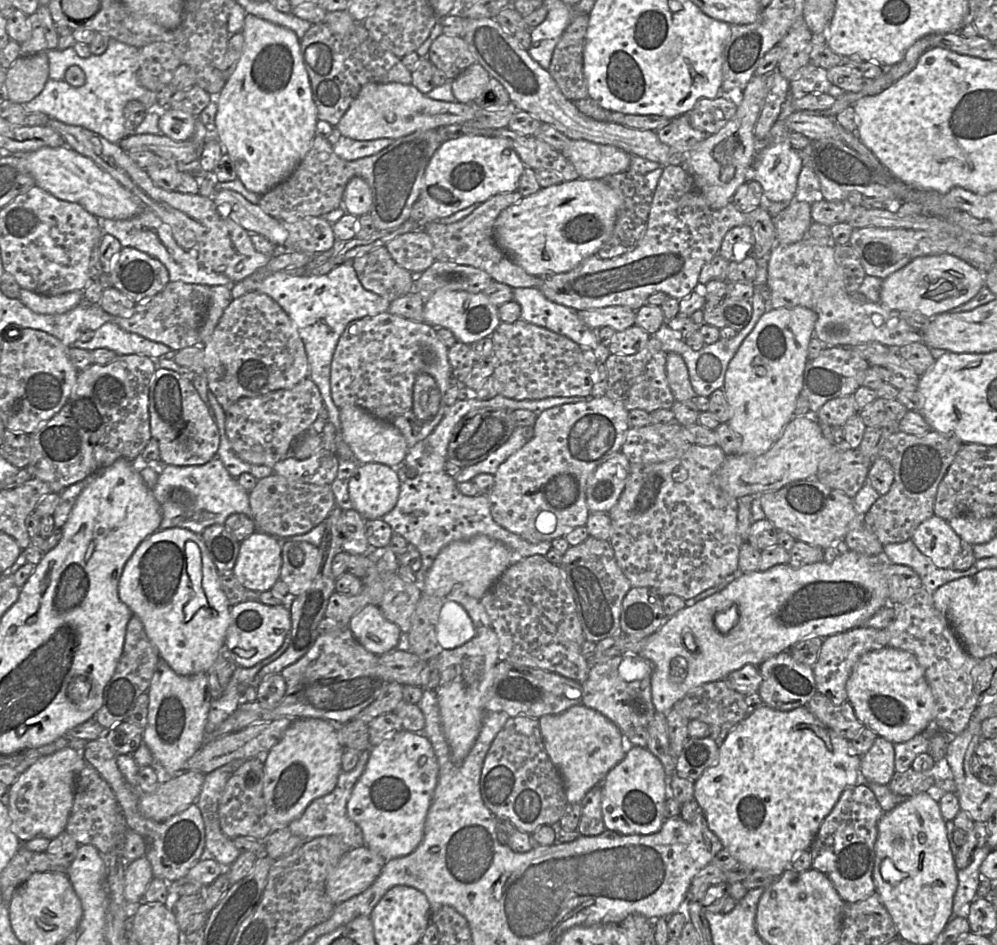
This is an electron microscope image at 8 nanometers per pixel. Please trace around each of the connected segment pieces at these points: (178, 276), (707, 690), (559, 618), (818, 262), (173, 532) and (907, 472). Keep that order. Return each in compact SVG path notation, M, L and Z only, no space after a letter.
M143 208L136 216L129 219L100 219L100 221L103 232L117 238L122 247L135 248L159 260L168 270L171 282L182 281L210 287L233 285L233 282L228 277L201 266L188 251L177 244L170 228L147 208Z
M725 680L707 682L691 689L673 707L689 720L705 722L710 728L710 737L718 745L739 722L749 716L746 712L745 695L732 689Z
M532 555L526 557L523 560L510 565L479 600L484 607L489 617L492 628L497 634L499 640L499 661L509 662L510 664L515 664L519 666L542 669L548 672L556 673L565 678L575 680L580 684L587 680L590 662L587 661L587 659L585 659L581 654L581 645L585 641L585 638L583 635L581 623L577 616L576 605L573 599L573 595L566 583L563 572L559 566L551 564L542 555Z
M806 237L793 244L780 244L776 242L768 254L767 284L771 291L772 308L793 308L796 306L806 307L817 314L814 327L814 337L826 346L853 347L868 342L878 342L890 349L915 342L922 342L922 333L909 326L899 316L898 311L892 311L881 303L867 302L859 304L851 299L844 287L842 272L835 261L834 246L825 246L810 242Z
M174 527L144 539L123 568L118 596L141 620L160 658L178 675L207 672L225 645L230 605L200 534Z
M934 430L924 435L910 435L897 431L884 442L878 457L889 461L894 481L885 495L880 495L862 516L868 529L882 545L911 540L917 527L934 515L934 501L938 486L963 443L953 435Z

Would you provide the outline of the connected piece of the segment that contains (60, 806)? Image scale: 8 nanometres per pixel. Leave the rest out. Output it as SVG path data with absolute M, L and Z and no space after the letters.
M66 747L41 757L9 787L8 811L21 843L39 837L54 839L65 831L74 803L76 778L86 764L83 752Z

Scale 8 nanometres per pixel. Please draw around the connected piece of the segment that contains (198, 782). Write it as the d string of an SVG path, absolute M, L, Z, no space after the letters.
M186 771L158 785L151 793L142 793L139 809L146 818L164 822L195 804L205 780L205 774Z

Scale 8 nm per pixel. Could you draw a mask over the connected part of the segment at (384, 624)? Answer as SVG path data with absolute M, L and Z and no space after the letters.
M371 604L354 614L348 628L367 651L377 656L395 650L402 634L400 628L388 620L378 606Z

